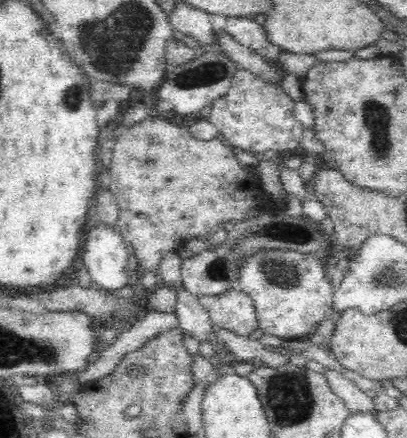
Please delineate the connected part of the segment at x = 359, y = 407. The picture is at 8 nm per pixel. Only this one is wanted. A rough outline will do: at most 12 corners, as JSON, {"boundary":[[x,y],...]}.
{"boundary":[[325,369],[351,414],[376,413],[373,399],[341,372]]}

